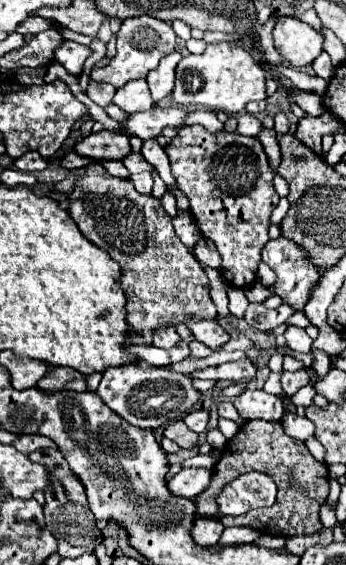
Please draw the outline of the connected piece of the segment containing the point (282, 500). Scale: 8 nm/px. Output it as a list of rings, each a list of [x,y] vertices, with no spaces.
[[[262,419],[246,421],[240,431],[234,435],[232,441],[228,441],[222,449],[224,467],[216,469],[212,475],[210,487],[200,493],[194,501],[198,507],[198,515],[204,517],[218,517],[216,507],[214,507],[214,497],[220,493],[220,489],[236,479],[238,475],[246,471],[264,471],[268,473],[276,485],[278,485],[278,497],[272,507],[266,509],[256,509],[246,515],[238,517],[220,517],[220,521],[226,527],[252,527],[258,531],[266,531],[268,535],[282,535],[282,537],[294,537],[294,535],[312,535],[322,531],[322,521],[320,521],[320,509],[328,497],[328,469],[324,463],[316,461],[312,453],[306,449],[306,445],[300,439],[288,437],[282,429],[280,423],[270,423]]]

